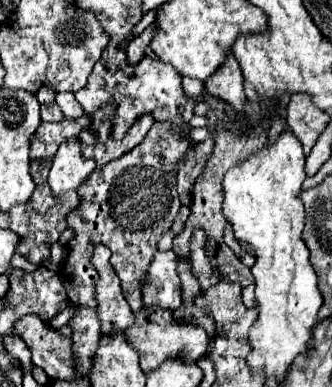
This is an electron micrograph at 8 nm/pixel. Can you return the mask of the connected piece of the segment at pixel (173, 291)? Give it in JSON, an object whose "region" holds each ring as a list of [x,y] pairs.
{"region":[[[172,250],[154,254],[146,272],[146,284],[142,288],[144,304],[156,304],[166,310],[176,310],[182,304],[176,258],[178,256]]]}

